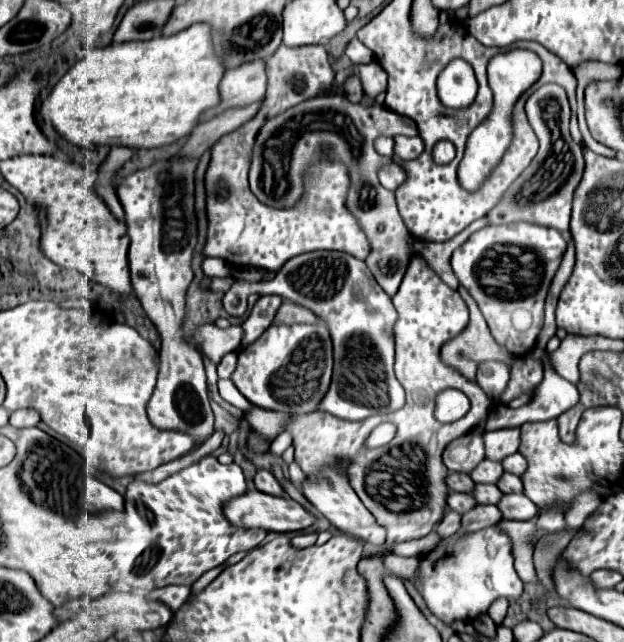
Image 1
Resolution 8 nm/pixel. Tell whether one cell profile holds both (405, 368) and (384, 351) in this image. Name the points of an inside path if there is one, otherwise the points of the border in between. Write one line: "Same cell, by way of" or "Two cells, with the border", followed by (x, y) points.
Two cells, with the border (377, 415), (384, 415), (402, 409), (405, 404), (405, 390), (400, 382), (398, 382), (394, 368), (394, 326), (399, 316), (393, 299)

